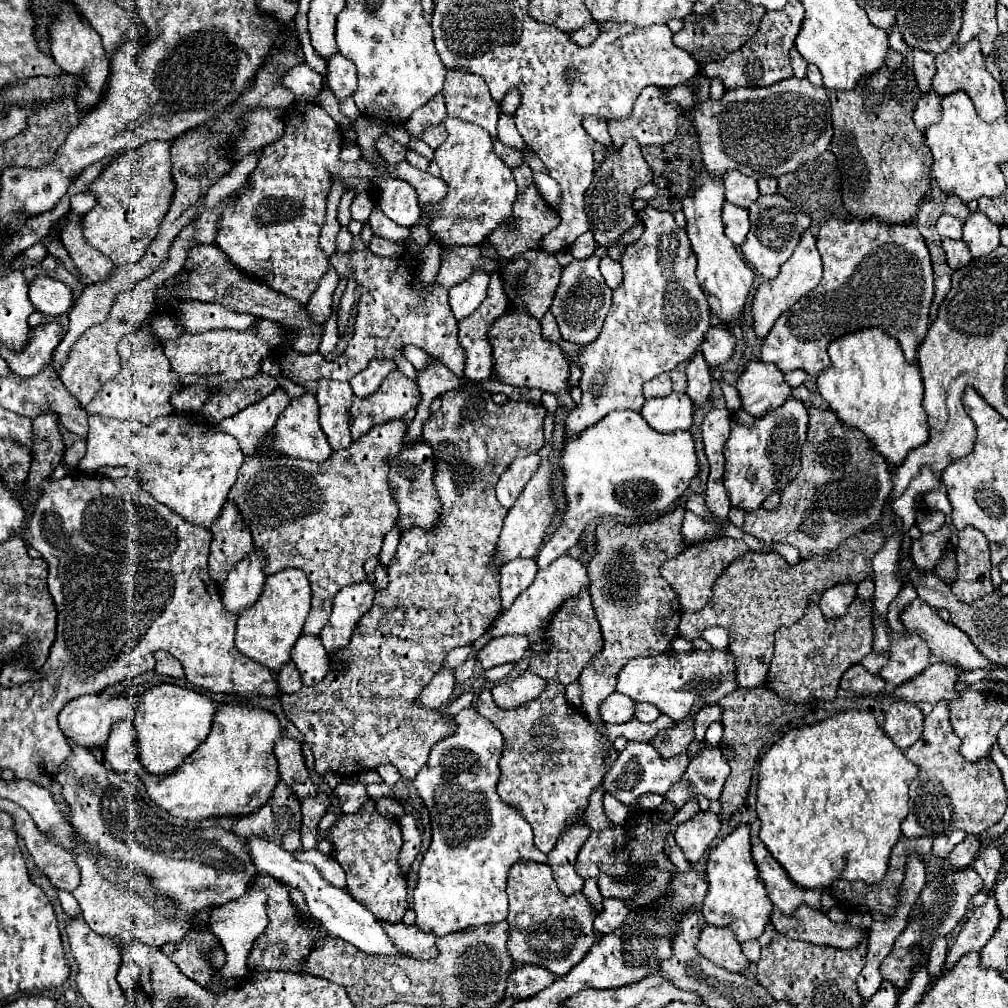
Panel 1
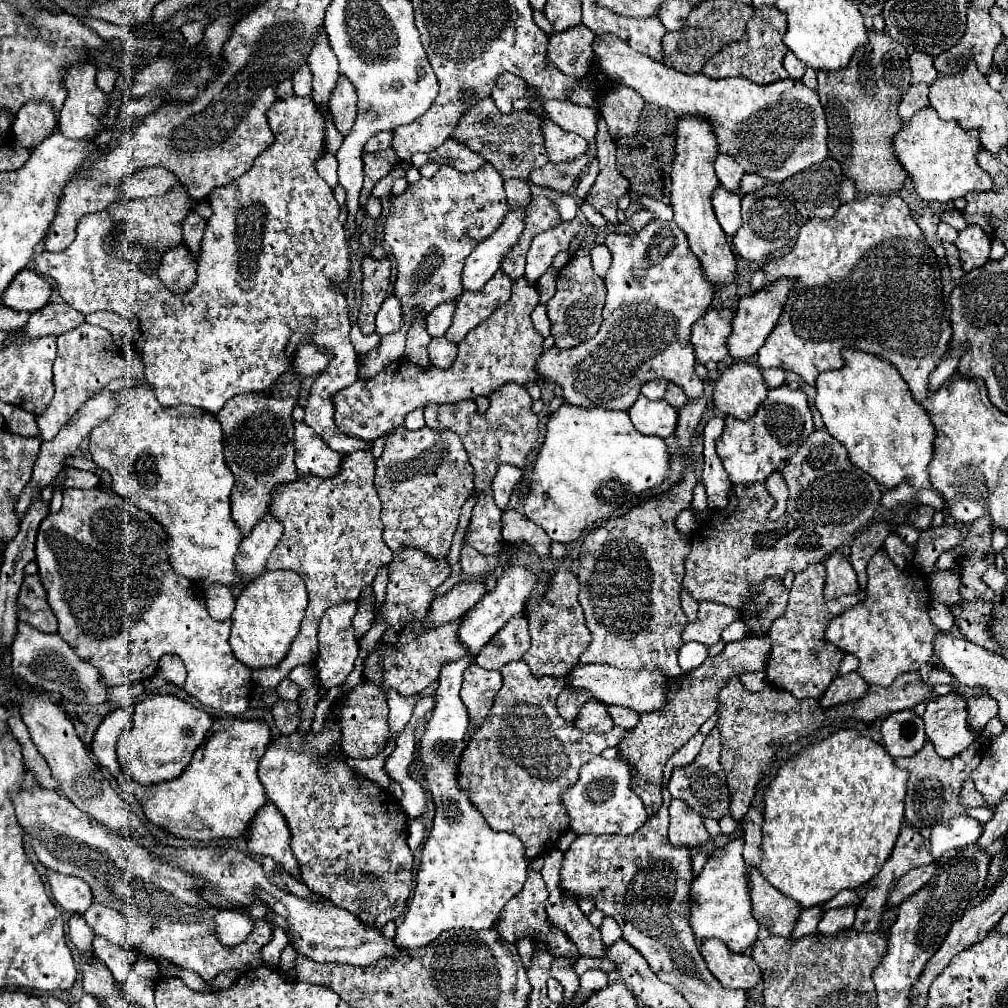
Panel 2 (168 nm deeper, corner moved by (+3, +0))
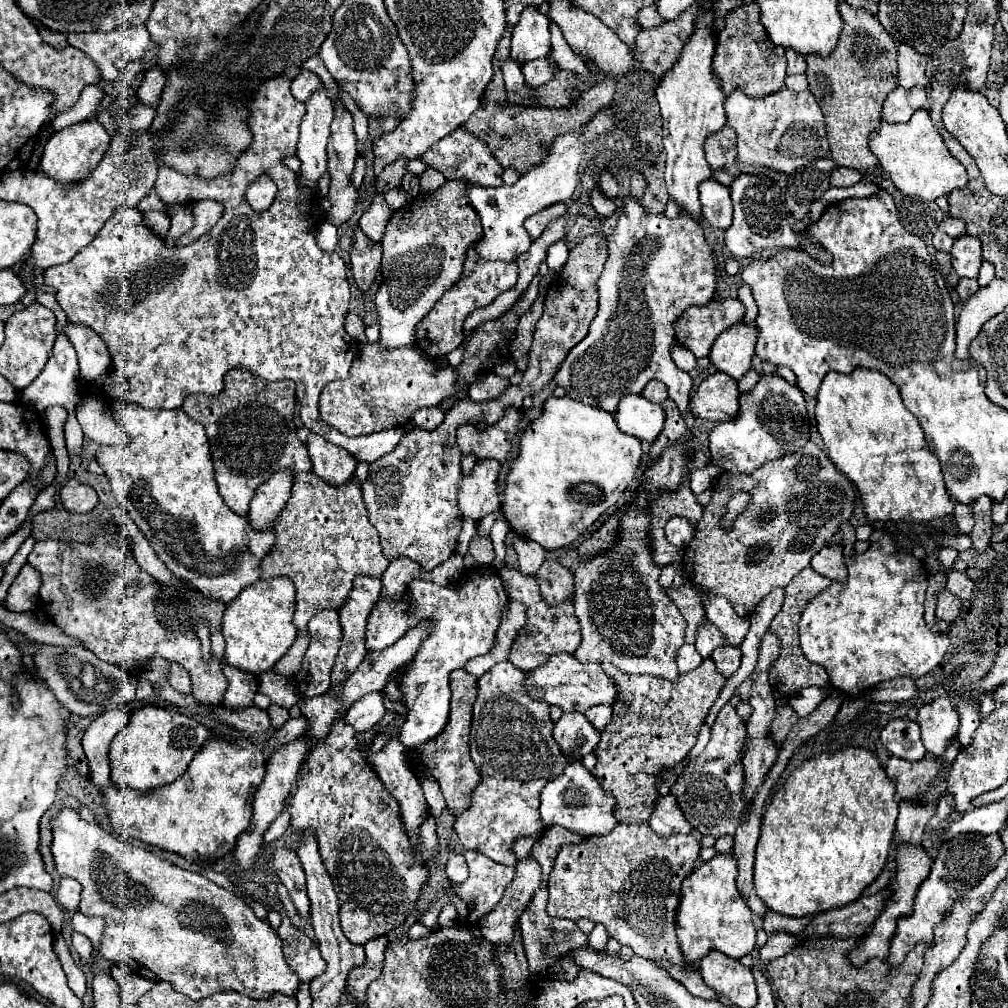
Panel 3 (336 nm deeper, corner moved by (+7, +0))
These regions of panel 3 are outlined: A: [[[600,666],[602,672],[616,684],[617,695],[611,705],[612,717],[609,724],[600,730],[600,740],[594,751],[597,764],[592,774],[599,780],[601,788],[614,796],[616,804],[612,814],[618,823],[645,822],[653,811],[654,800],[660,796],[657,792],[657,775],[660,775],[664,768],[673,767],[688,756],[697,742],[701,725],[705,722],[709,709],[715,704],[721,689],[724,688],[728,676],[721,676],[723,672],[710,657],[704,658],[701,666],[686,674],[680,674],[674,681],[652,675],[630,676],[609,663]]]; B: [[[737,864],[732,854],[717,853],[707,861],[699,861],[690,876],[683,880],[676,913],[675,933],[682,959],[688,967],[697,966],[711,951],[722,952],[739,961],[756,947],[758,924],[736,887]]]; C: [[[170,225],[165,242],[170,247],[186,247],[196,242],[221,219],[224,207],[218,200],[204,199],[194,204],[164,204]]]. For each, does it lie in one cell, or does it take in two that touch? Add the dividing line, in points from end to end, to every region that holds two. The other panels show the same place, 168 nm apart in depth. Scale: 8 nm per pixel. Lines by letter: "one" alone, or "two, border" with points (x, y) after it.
A: one
B: one
C: two, border (192, 205), (193, 224), (188, 232), (181, 235), (175, 241), (176, 244)

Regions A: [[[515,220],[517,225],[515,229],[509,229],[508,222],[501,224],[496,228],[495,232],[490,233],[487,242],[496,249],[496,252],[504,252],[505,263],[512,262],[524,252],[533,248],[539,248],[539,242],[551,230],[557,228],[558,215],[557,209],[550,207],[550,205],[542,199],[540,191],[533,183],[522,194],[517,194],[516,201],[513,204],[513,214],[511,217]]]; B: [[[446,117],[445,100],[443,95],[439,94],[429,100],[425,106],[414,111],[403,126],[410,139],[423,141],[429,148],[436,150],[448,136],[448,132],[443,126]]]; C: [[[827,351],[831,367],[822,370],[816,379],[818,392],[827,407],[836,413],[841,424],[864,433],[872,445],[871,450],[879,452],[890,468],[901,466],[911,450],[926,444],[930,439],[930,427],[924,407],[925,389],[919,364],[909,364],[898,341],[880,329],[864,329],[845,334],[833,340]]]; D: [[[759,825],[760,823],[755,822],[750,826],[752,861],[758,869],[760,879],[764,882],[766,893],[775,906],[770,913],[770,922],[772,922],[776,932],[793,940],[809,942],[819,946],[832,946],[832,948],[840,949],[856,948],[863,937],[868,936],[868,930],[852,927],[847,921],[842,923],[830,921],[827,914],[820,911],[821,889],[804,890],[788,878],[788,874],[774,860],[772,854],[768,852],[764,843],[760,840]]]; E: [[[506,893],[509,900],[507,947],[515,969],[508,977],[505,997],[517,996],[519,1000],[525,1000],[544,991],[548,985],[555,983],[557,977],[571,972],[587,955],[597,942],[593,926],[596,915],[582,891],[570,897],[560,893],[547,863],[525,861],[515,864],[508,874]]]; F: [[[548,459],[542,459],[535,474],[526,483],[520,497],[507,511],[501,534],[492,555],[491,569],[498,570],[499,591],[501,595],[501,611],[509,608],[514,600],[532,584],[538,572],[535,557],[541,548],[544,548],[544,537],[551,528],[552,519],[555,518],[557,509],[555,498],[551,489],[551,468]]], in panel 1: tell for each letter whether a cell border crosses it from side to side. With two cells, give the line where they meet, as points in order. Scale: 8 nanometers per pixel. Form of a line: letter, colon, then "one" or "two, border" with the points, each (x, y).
A: one
B: two, border (442, 125), (430, 125), (423, 132), (422, 140)
C: one
D: two, border (774, 907), (777, 907), (786, 915), (791, 914), (800, 905), (807, 905), (819, 910)
E: two, border (515, 967), (523, 963), (536, 963), (541, 967), (547, 968), (556, 977)
F: two, border (533, 559), (531, 557), (518, 557), (497, 569)

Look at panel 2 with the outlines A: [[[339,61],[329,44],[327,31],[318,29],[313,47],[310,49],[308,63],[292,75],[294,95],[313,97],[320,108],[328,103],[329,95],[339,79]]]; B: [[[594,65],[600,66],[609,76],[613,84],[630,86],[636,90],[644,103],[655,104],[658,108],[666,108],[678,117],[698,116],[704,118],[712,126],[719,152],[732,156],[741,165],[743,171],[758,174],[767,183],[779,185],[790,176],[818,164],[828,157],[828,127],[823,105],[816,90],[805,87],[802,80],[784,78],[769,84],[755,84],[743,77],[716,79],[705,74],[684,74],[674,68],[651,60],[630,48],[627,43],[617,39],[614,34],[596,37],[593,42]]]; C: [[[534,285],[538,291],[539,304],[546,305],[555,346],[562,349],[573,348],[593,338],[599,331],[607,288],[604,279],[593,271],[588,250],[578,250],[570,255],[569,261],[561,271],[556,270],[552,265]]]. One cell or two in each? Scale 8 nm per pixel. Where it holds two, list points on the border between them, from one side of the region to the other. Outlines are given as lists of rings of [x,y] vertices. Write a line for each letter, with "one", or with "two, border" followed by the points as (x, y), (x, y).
A: two, border (308, 64), (312, 74), (310, 94)
B: one
C: two, border (558, 271), (555, 291), (546, 304)

